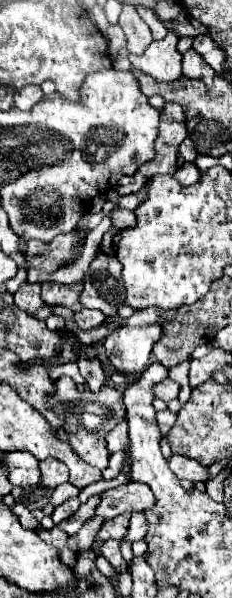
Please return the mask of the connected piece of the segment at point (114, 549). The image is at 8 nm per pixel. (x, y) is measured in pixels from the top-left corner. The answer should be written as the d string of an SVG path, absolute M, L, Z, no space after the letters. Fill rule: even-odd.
M114 539L106 541L106 543L100 547L100 553L102 553L120 573L126 571L126 561L122 559L122 553L120 553L120 541L114 541Z

